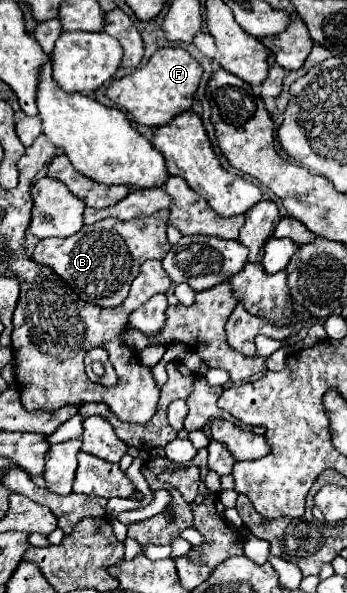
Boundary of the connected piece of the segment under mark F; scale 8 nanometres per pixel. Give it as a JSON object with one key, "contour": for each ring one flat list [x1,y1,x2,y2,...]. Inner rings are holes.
{"contour":[[161,48,157,50,149,62,135,70,133,74,129,76,123,76,121,80,113,80,111,86,107,88,107,96,127,114,133,116,133,120,137,124,143,124,143,126,149,126,149,128,159,128,159,126,165,126,169,124,177,114,181,112,187,112,191,106,193,106,193,94,197,92,199,88,199,82,201,82,201,76,203,76,203,66,185,50,185,48]]}

